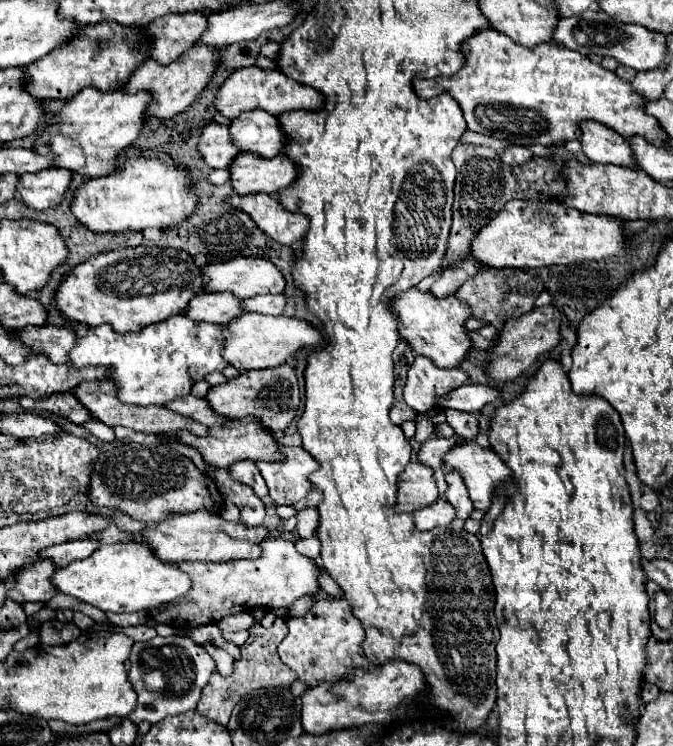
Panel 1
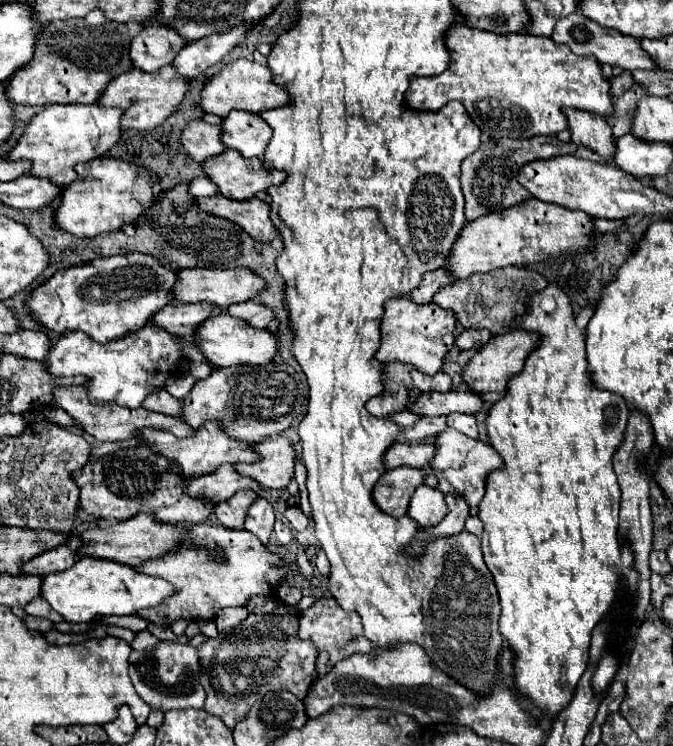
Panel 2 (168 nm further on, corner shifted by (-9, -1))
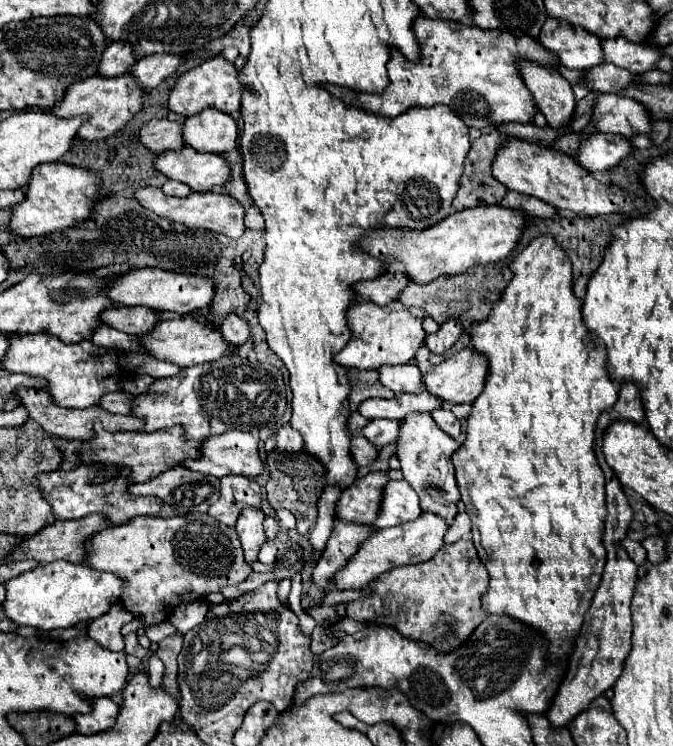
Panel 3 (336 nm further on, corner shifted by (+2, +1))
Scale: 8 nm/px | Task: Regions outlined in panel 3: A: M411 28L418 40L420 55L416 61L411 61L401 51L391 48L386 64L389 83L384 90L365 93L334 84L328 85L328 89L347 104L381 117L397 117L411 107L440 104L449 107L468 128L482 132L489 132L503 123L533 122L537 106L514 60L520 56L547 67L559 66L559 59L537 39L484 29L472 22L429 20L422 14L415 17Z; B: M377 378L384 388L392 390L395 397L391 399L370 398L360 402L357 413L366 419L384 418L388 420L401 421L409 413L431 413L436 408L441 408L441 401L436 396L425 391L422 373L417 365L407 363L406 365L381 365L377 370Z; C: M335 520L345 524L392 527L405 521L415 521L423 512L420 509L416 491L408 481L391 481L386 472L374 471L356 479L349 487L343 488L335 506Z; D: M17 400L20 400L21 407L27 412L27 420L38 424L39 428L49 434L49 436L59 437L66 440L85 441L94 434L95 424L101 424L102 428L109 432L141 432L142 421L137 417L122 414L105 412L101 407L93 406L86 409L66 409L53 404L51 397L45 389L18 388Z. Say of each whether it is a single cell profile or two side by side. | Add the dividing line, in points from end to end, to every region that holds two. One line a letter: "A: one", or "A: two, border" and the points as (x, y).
A: one
B: two, border (424, 391), (409, 393), (395, 394)
C: two, border (388, 479), (381, 488), (379, 508), (373, 525)
D: one

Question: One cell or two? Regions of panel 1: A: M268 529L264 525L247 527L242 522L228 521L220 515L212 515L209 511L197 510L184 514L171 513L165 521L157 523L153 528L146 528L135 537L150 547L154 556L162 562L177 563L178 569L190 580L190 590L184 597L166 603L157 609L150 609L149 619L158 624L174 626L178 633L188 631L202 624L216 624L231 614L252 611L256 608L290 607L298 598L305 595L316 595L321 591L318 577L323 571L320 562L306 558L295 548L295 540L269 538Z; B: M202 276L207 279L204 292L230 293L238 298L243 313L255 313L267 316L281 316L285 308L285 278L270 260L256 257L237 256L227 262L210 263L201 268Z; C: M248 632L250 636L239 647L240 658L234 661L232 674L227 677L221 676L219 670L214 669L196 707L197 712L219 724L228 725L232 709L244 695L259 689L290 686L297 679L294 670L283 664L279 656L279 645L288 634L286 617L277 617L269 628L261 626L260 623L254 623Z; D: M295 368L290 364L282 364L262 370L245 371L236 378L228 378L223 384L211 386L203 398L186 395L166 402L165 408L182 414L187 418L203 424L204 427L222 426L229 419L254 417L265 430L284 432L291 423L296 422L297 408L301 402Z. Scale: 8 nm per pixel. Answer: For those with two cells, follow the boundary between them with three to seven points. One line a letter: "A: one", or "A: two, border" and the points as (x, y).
A: two, border (267, 536), (260, 544), (260, 555), (255, 558), (227, 561), (185, 560), (177, 563)
B: two, border (282, 293), (259, 294), (240, 300)
C: one
D: two, border (203, 397), (211, 409), (228, 419)

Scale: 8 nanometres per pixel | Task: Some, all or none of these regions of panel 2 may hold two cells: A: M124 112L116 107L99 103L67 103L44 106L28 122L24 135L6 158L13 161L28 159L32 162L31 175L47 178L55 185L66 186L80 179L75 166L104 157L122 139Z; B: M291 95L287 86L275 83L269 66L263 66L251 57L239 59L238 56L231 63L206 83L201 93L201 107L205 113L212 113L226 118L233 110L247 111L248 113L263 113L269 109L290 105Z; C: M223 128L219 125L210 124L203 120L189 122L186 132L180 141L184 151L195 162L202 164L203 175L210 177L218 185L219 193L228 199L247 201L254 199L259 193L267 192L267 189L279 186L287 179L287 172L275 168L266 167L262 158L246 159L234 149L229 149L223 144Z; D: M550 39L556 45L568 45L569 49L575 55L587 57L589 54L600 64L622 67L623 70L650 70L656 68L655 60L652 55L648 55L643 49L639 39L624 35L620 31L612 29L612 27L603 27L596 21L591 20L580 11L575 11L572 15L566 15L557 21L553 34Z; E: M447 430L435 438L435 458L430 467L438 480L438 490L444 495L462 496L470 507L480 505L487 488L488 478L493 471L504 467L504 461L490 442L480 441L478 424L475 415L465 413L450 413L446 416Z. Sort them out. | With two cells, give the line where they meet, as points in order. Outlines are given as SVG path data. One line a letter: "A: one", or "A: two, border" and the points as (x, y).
A: one
B: one
C: two, border (228, 148), (208, 158), (202, 164)
D: one
E: two, border (448, 428), (455, 428), (468, 436), (477, 438)

